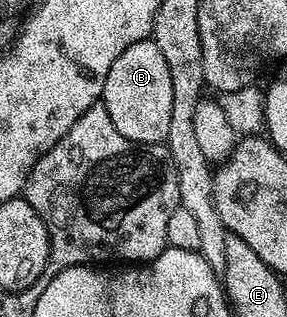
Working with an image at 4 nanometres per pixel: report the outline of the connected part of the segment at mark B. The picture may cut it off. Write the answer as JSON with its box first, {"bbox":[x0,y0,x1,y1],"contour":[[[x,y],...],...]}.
{"bbox":[101,42,173,143],"contour":[[[138,42],[117,60],[105,76],[105,88],[101,104],[113,120],[113,128],[134,142],[166,143],[169,132],[169,116],[173,112],[173,88],[167,81],[165,56],[150,42]]]}

